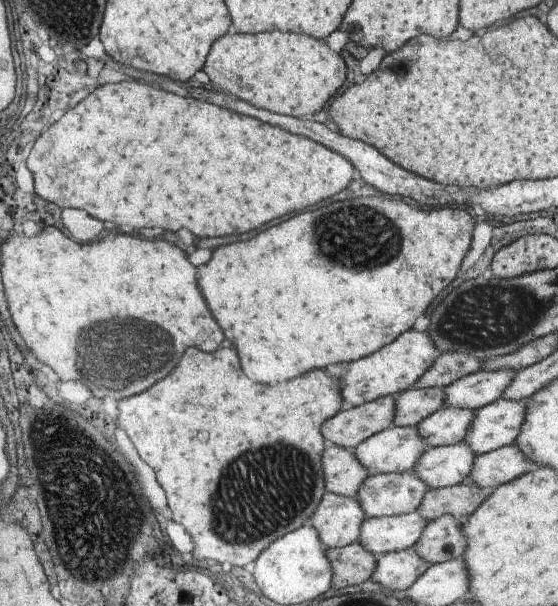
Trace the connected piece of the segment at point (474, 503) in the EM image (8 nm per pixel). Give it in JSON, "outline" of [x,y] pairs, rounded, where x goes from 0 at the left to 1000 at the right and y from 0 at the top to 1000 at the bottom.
{"outline":[[[833,795],[803,805],[767,807],[744,845],[758,850],[763,861],[790,851],[832,858],[862,833],[875,814]]]}

